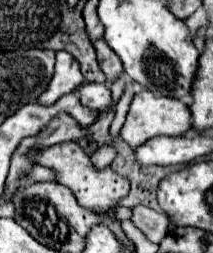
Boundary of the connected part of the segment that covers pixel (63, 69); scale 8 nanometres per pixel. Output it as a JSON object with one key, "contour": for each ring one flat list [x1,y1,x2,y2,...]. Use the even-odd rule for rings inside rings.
{"contour":[[57,52,57,64,55,64,55,74,47,86,47,90,37,98,39,104,51,104,59,100,63,94,69,94,75,90,75,86,83,84,83,76,79,72,79,62,67,52]]}

